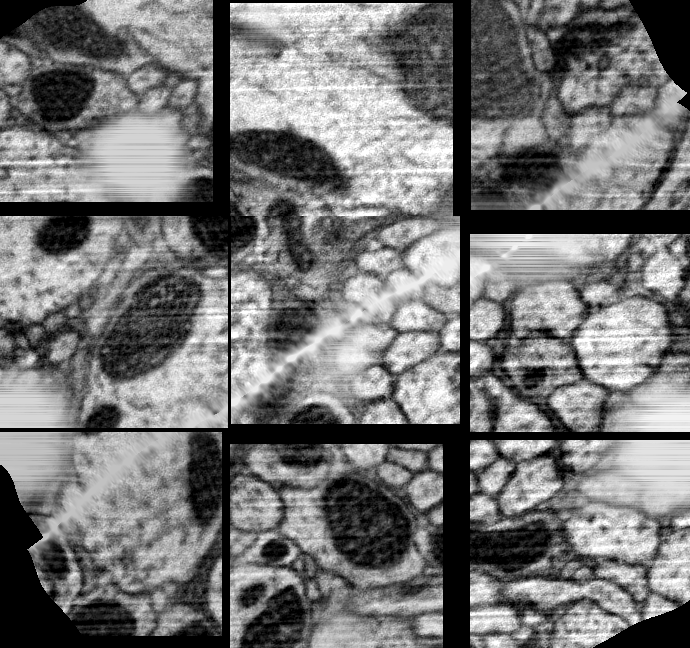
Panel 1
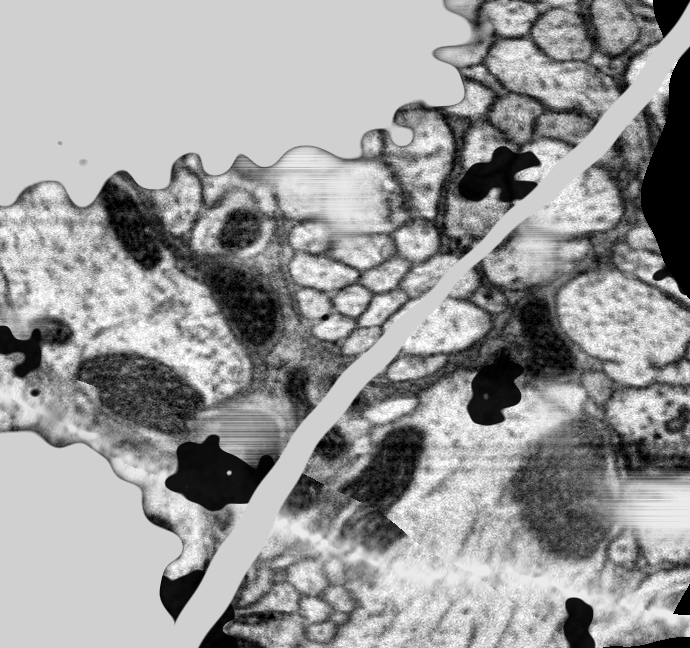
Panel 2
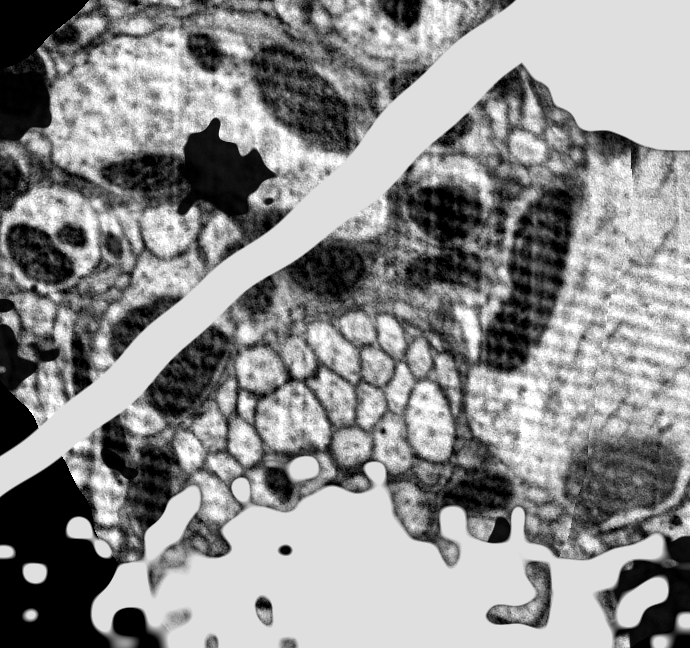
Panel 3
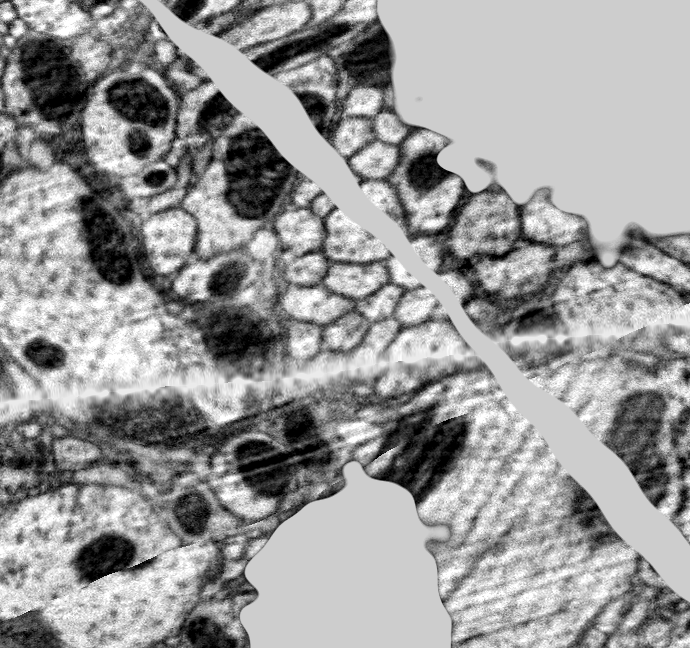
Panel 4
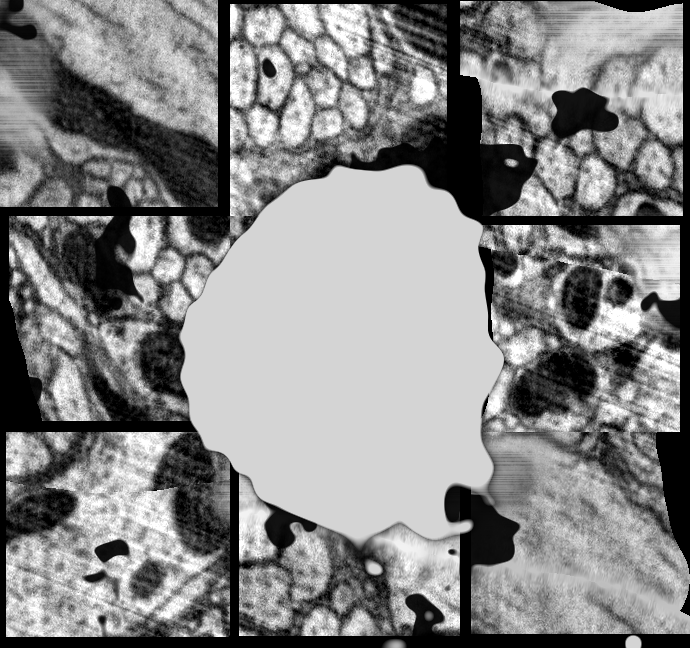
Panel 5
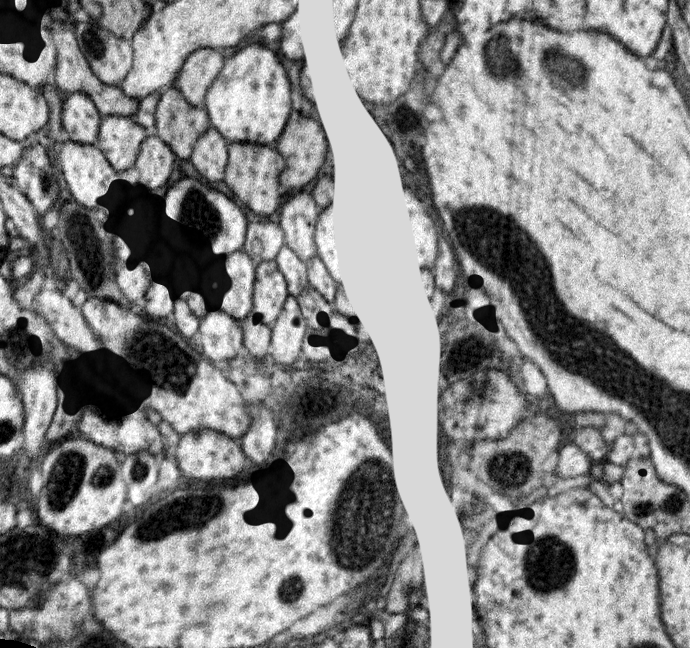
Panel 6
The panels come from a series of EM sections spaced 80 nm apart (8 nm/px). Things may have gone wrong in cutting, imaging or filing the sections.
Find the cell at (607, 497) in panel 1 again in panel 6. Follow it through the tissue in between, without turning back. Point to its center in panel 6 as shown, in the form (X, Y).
(120, 139)

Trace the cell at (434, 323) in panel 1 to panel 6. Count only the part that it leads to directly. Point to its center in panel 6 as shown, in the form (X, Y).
(295, 270)

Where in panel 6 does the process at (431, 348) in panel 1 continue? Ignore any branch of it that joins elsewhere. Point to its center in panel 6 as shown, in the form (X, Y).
(270, 288)

